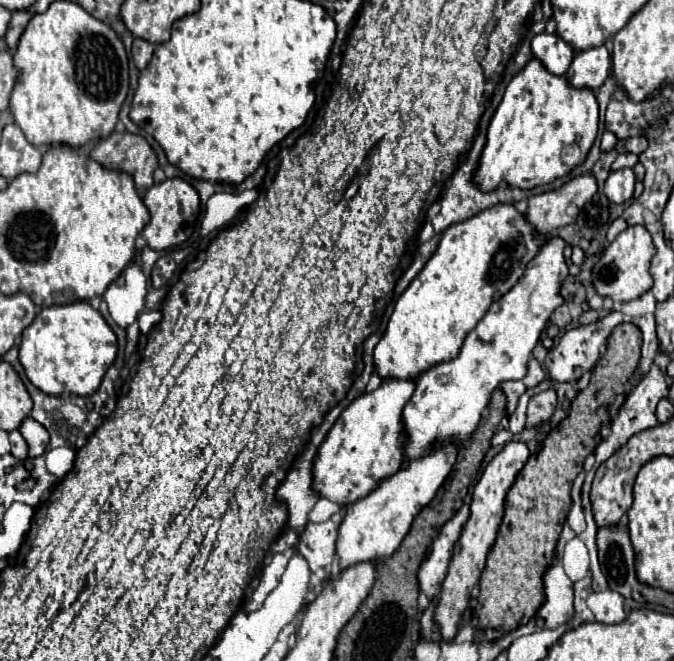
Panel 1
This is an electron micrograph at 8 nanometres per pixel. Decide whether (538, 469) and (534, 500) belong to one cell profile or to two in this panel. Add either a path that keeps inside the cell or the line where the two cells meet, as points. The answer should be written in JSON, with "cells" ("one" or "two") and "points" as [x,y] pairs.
{"cells":"one","points":[[537,487]]}

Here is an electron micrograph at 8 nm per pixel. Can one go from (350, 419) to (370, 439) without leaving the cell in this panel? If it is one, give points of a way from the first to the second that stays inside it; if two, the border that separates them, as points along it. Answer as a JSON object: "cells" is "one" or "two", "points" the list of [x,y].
{"cells":"one","points":[[359,429]]}

